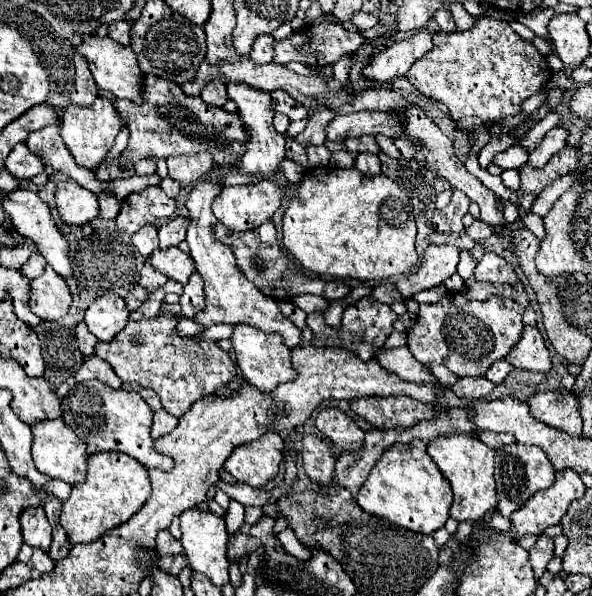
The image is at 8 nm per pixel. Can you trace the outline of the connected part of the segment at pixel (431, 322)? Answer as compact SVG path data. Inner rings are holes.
M448 293L438 303L420 305L416 323L408 329L408 349L424 365L440 363L452 373L484 375L488 367L504 359L522 333L524 307L508 297L468 301L462 293Z

